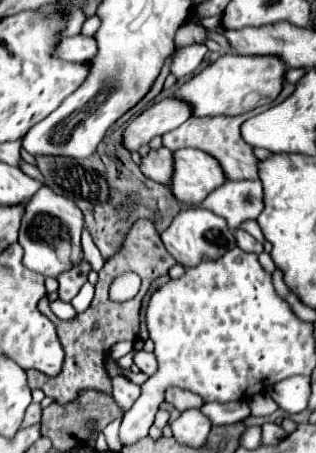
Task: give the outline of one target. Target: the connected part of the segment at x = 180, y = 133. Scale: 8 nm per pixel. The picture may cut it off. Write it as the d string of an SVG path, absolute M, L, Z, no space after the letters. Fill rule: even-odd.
M240 114L240 116L214 116L214 118L188 118L178 130L168 132L166 136L162 136L164 146L170 148L172 152L180 150L180 148L198 148L208 152L210 156L214 156L224 174L226 180L254 180L254 176L258 176L258 158L254 156L252 148L242 140L240 136L240 126L242 122L246 122L250 118L250 114Z

